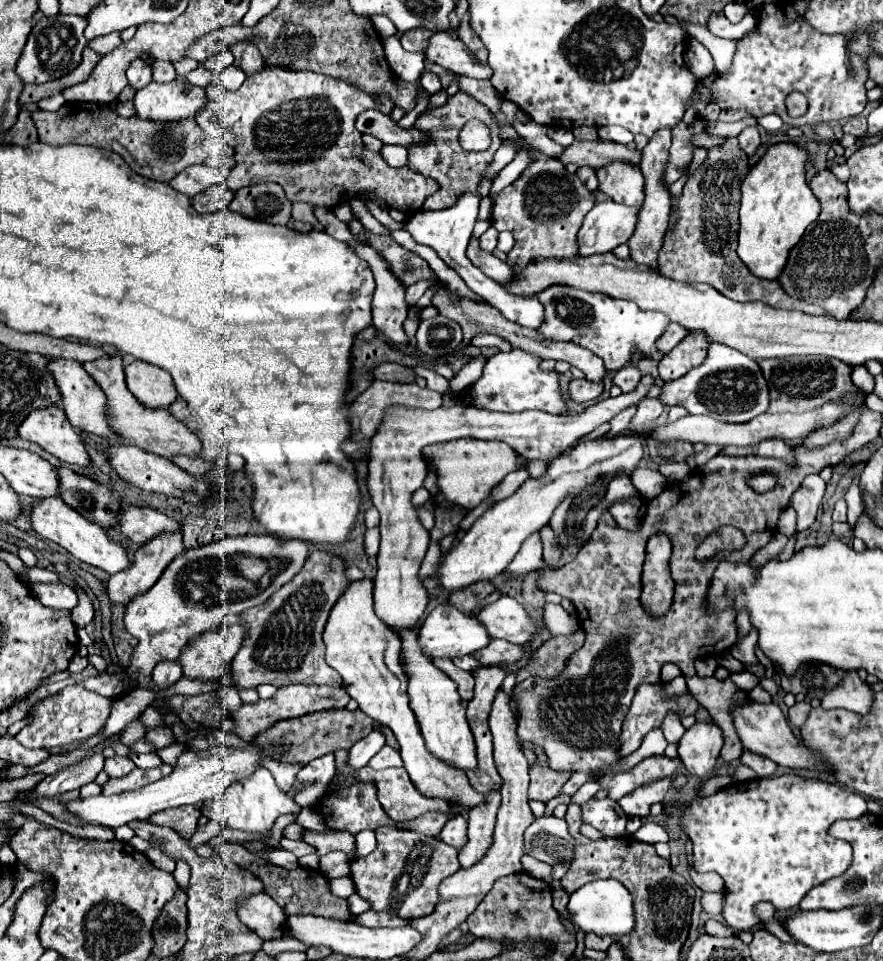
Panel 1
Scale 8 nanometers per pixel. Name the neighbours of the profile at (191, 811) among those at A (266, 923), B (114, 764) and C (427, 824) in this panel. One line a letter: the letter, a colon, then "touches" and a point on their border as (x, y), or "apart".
A: apart
B: apart
C: apart

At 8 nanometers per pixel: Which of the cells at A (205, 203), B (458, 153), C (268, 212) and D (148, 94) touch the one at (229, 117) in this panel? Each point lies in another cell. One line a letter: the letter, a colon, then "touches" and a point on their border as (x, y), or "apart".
A: touches (229, 188)
B: touches (425, 176)
C: touches (282, 187)
D: touches (204, 104)

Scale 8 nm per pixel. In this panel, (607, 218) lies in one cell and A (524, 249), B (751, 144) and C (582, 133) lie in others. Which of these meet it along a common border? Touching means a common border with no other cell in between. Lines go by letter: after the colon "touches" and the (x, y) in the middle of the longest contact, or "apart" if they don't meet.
A: touches (581, 227)
B: apart
C: apart

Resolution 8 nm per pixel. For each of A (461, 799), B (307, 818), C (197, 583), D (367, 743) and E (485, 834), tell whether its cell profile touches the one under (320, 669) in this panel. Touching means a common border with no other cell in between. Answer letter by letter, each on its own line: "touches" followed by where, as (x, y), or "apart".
A: touches (324, 642)
B: apart
C: touches (299, 569)
D: apart
E: apart

